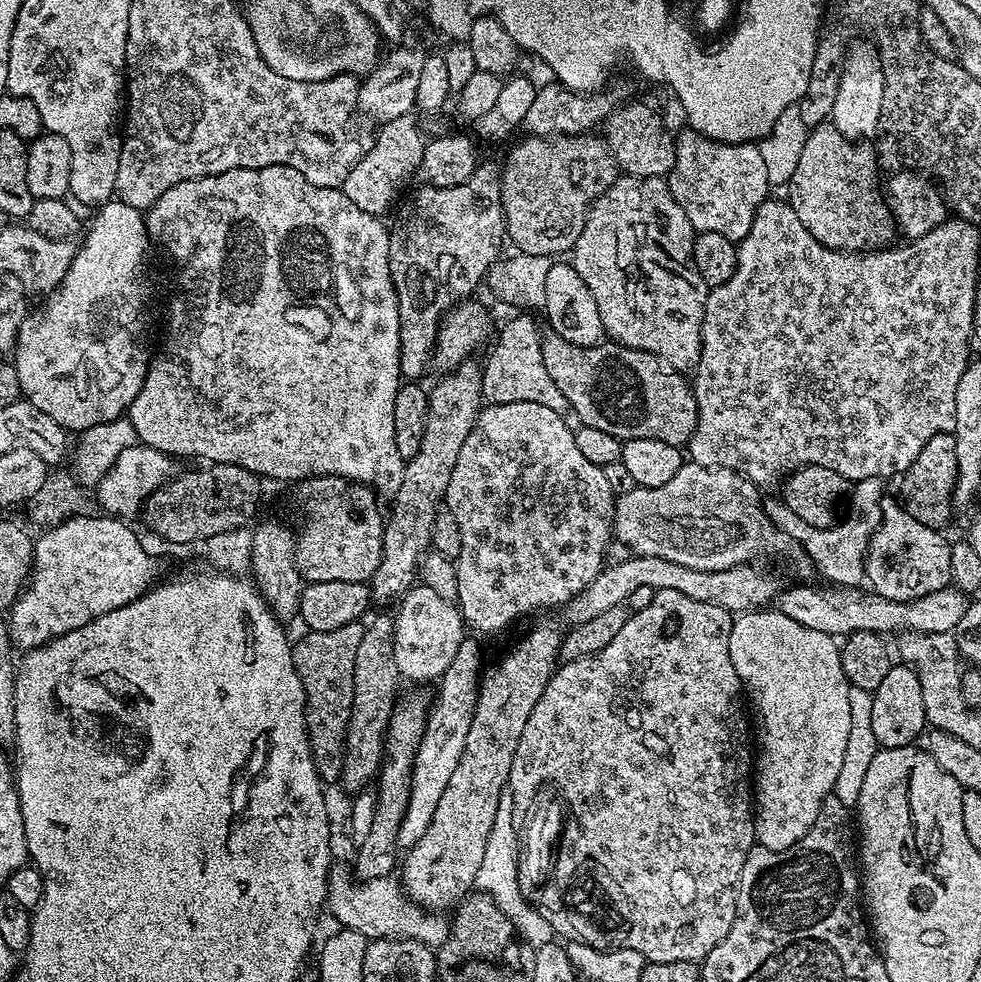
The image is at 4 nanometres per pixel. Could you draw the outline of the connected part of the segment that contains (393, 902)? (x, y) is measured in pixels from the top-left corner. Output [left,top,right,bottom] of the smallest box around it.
[325,862,449,948]

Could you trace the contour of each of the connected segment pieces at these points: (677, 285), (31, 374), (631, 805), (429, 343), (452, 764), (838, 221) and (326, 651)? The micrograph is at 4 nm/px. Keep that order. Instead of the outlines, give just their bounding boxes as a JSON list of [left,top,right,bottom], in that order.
[[570,175,709,374],[14,198,152,430],[507,590,756,964],[388,170,506,382],[396,638,481,850],[786,122,898,252],[292,622,364,785]]

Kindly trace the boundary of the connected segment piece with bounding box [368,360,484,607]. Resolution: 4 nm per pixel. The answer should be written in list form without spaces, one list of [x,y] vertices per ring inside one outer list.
[[[472,360],[464,361],[456,369],[445,373],[443,375],[445,377],[429,391],[426,429],[422,436],[422,443],[418,448],[418,453],[414,454],[414,458],[405,463],[402,484],[392,497],[392,512],[388,514],[385,521],[382,561],[368,581],[369,599],[375,607],[376,605],[384,606],[391,601],[392,604],[402,596],[403,592],[413,586],[418,574],[419,563],[431,547],[434,518],[443,503],[446,486],[450,482],[450,474],[453,473],[462,443],[465,442],[470,430],[476,424],[477,414],[484,404],[483,371],[478,364],[475,365],[473,362]]]

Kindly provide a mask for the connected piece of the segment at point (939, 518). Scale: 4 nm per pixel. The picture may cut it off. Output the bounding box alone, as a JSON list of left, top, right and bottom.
[900,432,958,530]

